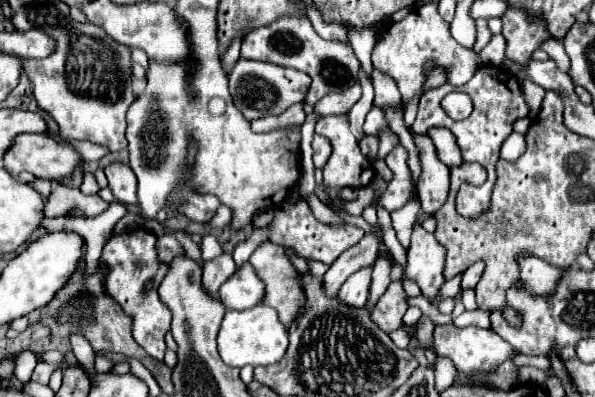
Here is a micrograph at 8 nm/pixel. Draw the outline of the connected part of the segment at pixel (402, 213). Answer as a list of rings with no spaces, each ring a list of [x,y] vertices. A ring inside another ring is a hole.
[[[407,203],[405,207],[401,207],[399,211],[391,213],[393,219],[393,229],[397,231],[397,239],[401,241],[401,245],[407,249],[409,247],[409,237],[411,237],[411,227],[415,223],[415,217],[421,213],[417,203]]]

